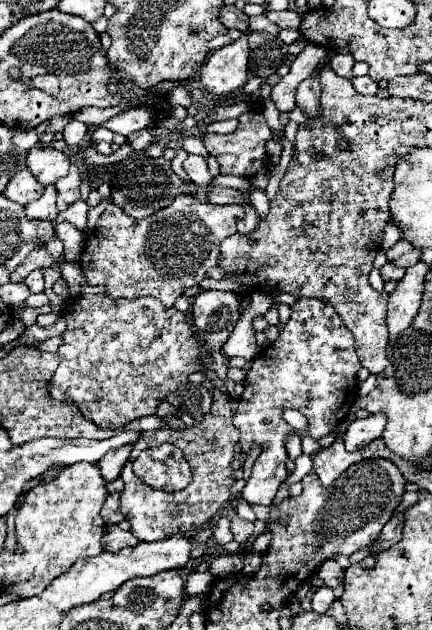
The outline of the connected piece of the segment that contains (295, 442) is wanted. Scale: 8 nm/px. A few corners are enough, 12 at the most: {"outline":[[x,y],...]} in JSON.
{"outline":[[297,433],[285,439],[289,459],[297,459],[301,451],[301,437]]}

